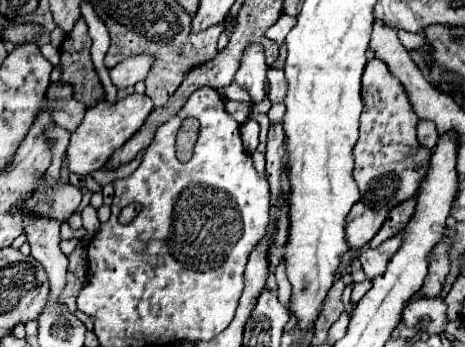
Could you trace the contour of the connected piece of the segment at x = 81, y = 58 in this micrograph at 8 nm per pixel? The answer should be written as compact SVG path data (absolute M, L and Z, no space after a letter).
M80 19L72 33L68 33L62 41L62 81L74 87L74 99L92 107L104 95L102 83L94 71L90 61L90 45L92 39L88 35L88 25Z

